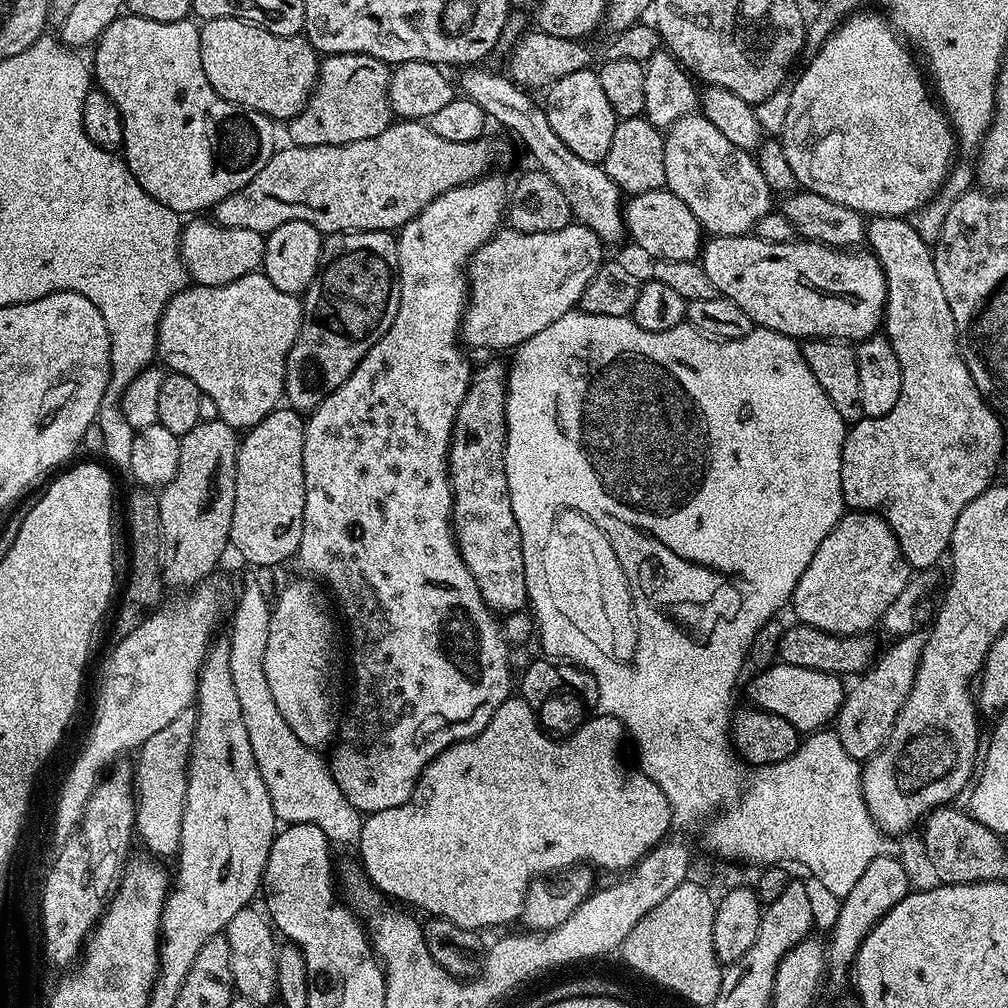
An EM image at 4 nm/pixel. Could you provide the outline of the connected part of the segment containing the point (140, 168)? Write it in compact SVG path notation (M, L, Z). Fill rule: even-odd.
M120 14L96 40L94 44L96 57L90 60L90 68L94 73L95 83L96 80L100 83L97 84L99 91L105 92L114 102L114 106L118 106L124 131L122 159L128 165L130 174L136 179L138 186L142 186L142 190L146 194L150 194L150 198L162 202L162 206L166 206L170 210L181 214L187 214L187 212L192 212L188 214L204 214L207 213L204 212L207 208L208 211L215 209L216 204L222 202L222 198L234 194L234 190L242 190L242 186L246 186L246 182L250 182L250 178L254 178L254 174L258 174L262 170L262 166L266 166L266 162L270 162L272 153L277 151L278 143L276 144L276 132L272 129L275 128L274 121L270 117L244 108L241 104L232 104L226 98L218 95L214 86L210 86L210 82L206 78L206 70L202 70L200 29L195 23L193 25L192 23L191 19L178 22L154 22L150 18Z

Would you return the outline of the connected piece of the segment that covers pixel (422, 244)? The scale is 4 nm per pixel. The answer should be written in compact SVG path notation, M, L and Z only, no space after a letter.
M485 174L479 180L468 184L454 186L444 194L438 194L414 218L410 218L398 229L396 253L400 271L400 305L390 330L374 342L374 346L358 362L358 366L326 397L307 417L304 425L304 445L302 446L302 470L304 471L304 489L306 506L302 522L302 542L298 546L294 560L300 563L304 572L313 572L317 581L328 583L327 591L336 595L344 616L348 619L348 636L352 639L352 705L347 705L346 715L338 728L338 741L333 743L330 767L338 790L346 794L346 802L354 806L361 814L371 814L402 806L412 796L422 770L442 750L451 744L474 738L494 718L498 706L506 702L514 692L514 672L512 660L508 657L508 644L504 641L504 632L500 629L497 613L482 598L482 590L474 580L474 574L466 566L456 545L452 531L452 483L448 480L448 448L452 445L452 431L456 425L456 415L462 398L466 398L468 385L472 383L473 365L468 365L464 357L465 349L461 344L464 310L468 302L470 287L466 275L468 263L473 254L484 245L491 236L496 235L506 216L506 205L510 195L509 181L500 176Z

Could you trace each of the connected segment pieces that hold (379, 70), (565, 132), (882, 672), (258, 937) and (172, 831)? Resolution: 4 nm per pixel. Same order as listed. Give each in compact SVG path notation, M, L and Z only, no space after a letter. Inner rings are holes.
M337 52L320 61L320 73L308 96L308 103L287 121L288 136L297 148L327 144L349 144L362 138L374 138L394 123L388 97L389 65L361 52Z
M592 68L574 70L574 74L566 74L566 78L558 78L551 88L547 89L548 101L542 107L550 127L578 158L586 158L586 162L600 164L610 150L610 141L614 138L617 117L602 91L599 71Z
M920 630L893 639L889 643L892 645L885 652L883 649L877 655L872 667L857 679L861 680L853 688L851 685L847 689L844 704L834 721L834 731L850 758L866 761L888 741L894 722L914 686L925 639L925 633Z
M256 906L238 910L238 914L234 914L234 918L230 918L227 928L222 933L230 942L228 961L230 962L233 989L238 993L239 999L249 1000L257 1006L264 1006L271 1000L273 1003L277 997L276 953L278 940L274 935L274 928L269 917L265 913L264 916L256 909ZM272 932L274 937L272 937Z
M189 710L178 714L170 726L162 726L158 734L154 734L138 749L137 760L134 760L134 787L136 790L136 824L135 835L149 848L151 855L156 858L175 857L180 851L180 835L182 834L182 814L186 802L186 786L188 777L188 758L191 754L195 711Z

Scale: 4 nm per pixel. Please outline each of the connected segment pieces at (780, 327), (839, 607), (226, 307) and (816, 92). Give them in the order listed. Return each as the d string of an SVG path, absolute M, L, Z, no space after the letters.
M754 234L747 236L712 236L705 239L698 262L706 270L706 278L710 278L710 282L714 282L717 293L726 297L730 302L734 302L734 306L742 306L742 310L746 310L746 314L752 319L753 325L769 328L793 338L827 338L845 342L859 342L865 340L868 336L877 335L881 331L888 291L886 290L884 270L880 267L880 261L871 251L832 248L829 244L819 244L803 238L793 238L786 242L766 242L758 239Z
M859 510L845 511L834 530L822 538L822 546L814 550L814 558L810 558L810 566L798 578L798 586L790 601L790 608L796 611L795 619L801 624L809 624L823 632L835 636L854 636L867 633L881 623L886 614L886 606L902 594L902 586L906 586L910 569L906 558L900 553L898 542L890 530L890 526L876 512Z
M257 270L222 286L193 283L168 300L156 327L156 354L168 372L186 374L205 397L212 399L215 415L231 428L247 430L266 418L285 399L284 368L290 346L300 333L304 305L299 295L278 290Z
M860 12L841 19L824 39L818 54L807 61L804 73L788 93L790 111L786 114L782 143L786 162L790 162L801 189L822 194L830 202L842 202L842 206L850 206L850 210L858 210L868 218L908 218L940 191L957 159L958 141L922 72L920 77L919 70L912 65L909 45L876 12Z

